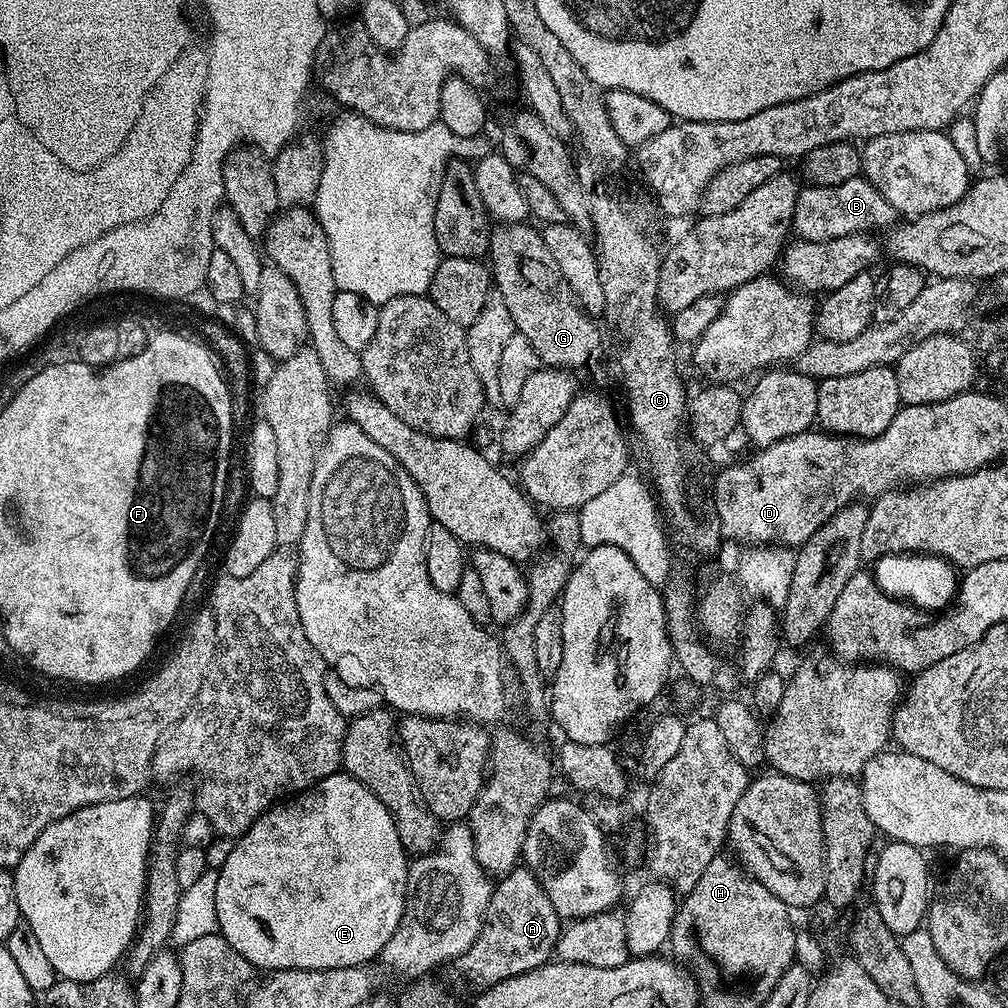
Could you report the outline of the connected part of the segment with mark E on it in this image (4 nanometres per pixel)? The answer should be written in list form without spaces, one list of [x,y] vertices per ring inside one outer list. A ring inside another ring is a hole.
[[[338,770],[334,774],[330,774],[326,778],[322,778],[317,784],[313,784],[311,788],[293,795],[291,798],[285,799],[283,802],[277,802],[272,805],[268,811],[263,812],[255,822],[253,822],[248,831],[235,841],[236,844],[228,852],[228,857],[224,860],[224,868],[222,867],[222,935],[226,943],[234,946],[234,950],[238,950],[238,954],[242,958],[246,958],[252,963],[253,969],[268,968],[267,970],[279,970],[282,968],[309,968],[310,970],[322,970],[323,968],[345,968],[346,966],[371,965],[371,960],[375,961],[379,957],[380,952],[386,946],[386,942],[390,942],[390,934],[394,934],[394,930],[398,930],[398,922],[402,922],[402,910],[406,902],[406,890],[408,889],[408,866],[410,863],[409,853],[404,851],[402,846],[402,838],[398,838],[398,826],[394,826],[394,818],[390,814],[390,810],[386,810],[386,806],[382,806],[382,802],[378,802],[378,798],[366,786],[362,786],[362,782],[358,782],[354,777],[348,775],[343,770]]]

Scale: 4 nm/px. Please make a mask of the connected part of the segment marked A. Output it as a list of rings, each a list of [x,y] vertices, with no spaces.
[[[517,866],[495,881],[482,930],[474,946],[460,957],[458,967],[479,986],[526,974],[553,959],[561,927],[562,918],[554,910],[554,902],[546,898],[546,890],[536,875],[527,866]]]

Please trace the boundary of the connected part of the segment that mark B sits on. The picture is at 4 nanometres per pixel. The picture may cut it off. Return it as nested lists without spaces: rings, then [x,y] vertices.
[[[857,178],[838,186],[804,186],[799,189],[793,208],[791,231],[801,240],[833,240],[855,232],[875,233],[875,228],[887,230],[897,223],[898,214],[886,202],[882,193],[870,181]]]

